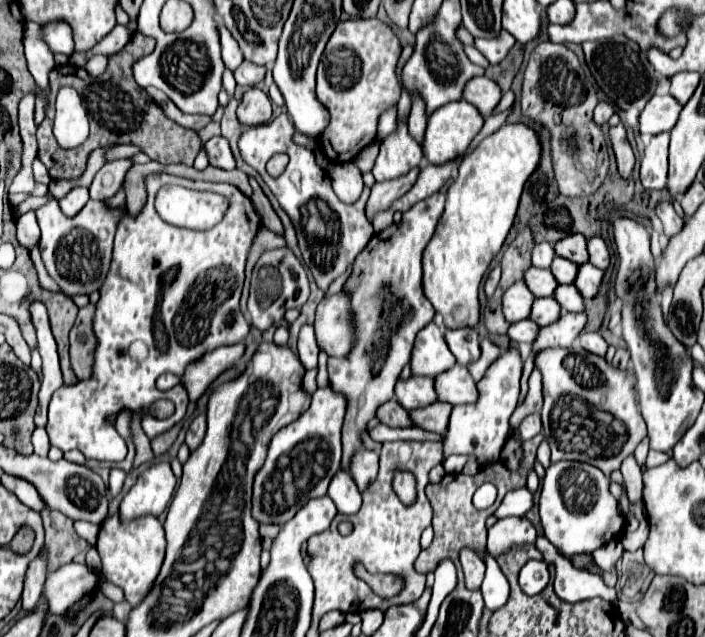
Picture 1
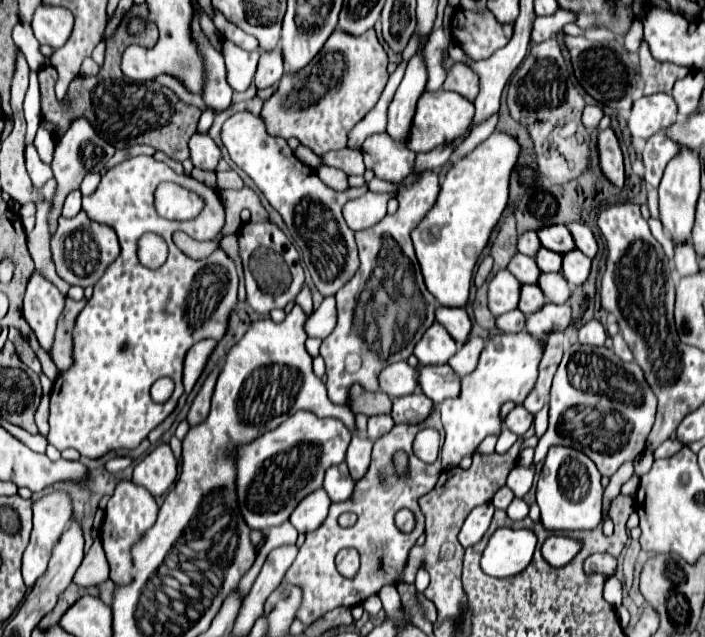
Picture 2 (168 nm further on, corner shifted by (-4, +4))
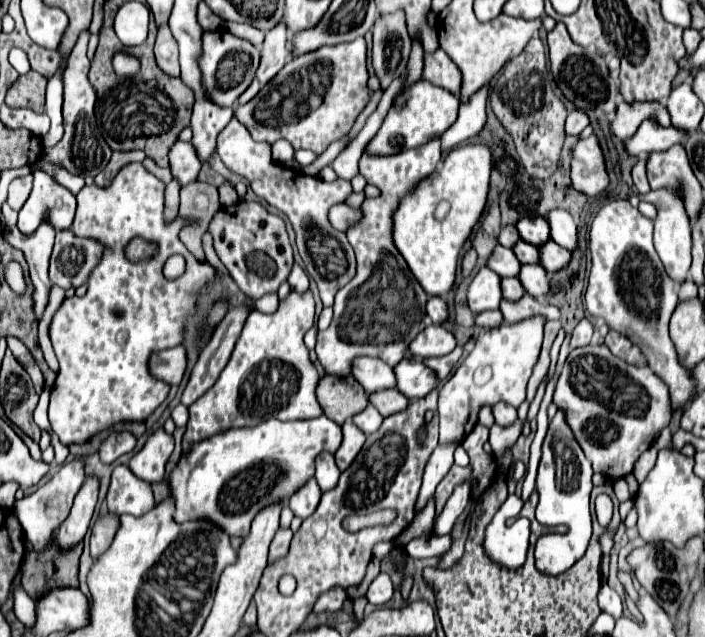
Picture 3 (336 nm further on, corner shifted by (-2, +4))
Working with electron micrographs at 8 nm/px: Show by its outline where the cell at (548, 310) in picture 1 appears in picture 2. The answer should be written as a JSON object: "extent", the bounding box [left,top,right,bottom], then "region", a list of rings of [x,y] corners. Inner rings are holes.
{"extent":[518,285,544,315],"region":[[[522,285],[520,287],[520,301],[518,301],[518,309],[526,315],[526,313],[534,313],[536,309],[540,309],[540,305],[544,305],[544,295],[540,293],[538,285]]]}

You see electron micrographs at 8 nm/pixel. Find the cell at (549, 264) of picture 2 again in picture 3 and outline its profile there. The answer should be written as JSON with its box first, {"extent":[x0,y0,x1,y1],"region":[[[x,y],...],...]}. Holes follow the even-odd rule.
{"extent":[514,241,540,265],"region":[[[518,241],[514,245],[514,253],[516,257],[526,265],[526,263],[540,263],[540,253],[538,253],[538,247],[526,243],[526,241]]]}

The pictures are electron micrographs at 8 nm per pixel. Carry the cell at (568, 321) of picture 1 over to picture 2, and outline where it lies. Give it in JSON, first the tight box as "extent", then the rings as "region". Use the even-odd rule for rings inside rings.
{"extent":[526,303,570,341],"region":[[[546,303],[542,309],[538,309],[536,313],[526,315],[526,331],[540,337],[542,341],[546,341],[546,335],[552,333],[552,329],[560,329],[564,331],[570,325],[570,305],[554,305],[554,303]]]}

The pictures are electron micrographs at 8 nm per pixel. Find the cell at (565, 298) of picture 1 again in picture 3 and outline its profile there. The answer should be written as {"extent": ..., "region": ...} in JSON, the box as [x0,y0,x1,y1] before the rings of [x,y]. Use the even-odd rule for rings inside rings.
{"extent":[518,265,552,301],"region":[[[522,265],[518,279],[522,281],[526,293],[530,293],[532,297],[544,301],[546,295],[552,291],[552,283],[550,277],[546,273],[546,269],[542,269],[542,265]]]}

